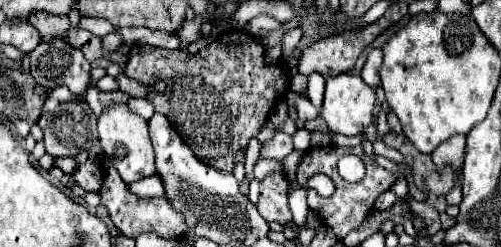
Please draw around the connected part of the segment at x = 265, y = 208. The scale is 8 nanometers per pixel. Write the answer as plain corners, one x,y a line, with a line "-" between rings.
272,171
260,181
260,203
256,207
268,223
276,221
280,225
294,225
292,211
288,207
288,187
282,173

